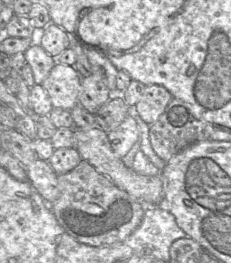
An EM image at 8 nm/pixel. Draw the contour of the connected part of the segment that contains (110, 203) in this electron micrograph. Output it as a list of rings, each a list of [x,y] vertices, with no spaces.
[[[82,161],[70,172],[58,175],[59,197],[49,204],[59,225],[76,241],[93,247],[124,241],[140,225],[145,205],[115,186]]]

